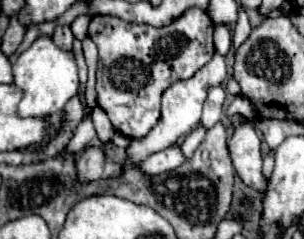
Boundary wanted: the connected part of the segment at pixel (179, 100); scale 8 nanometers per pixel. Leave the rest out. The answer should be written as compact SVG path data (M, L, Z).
M215 53L212 61L202 67L194 77L186 79L186 81L178 81L174 85L170 85L170 89L166 89L166 93L162 95L162 117L158 121L158 125L142 139L142 141L132 141L128 147L128 159L126 161L134 161L140 163L144 157L148 157L150 153L156 153L158 149L166 149L166 145L174 145L176 141L180 141L184 135L188 135L198 123L200 123L200 115L202 115L202 103L206 99L206 91L214 85L222 85L222 81L226 79L226 65L221 55Z

